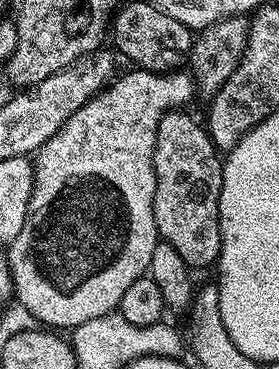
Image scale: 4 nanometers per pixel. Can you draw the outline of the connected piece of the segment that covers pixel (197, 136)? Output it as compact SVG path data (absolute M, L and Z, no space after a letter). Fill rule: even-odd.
M188 111L164 113L158 123L154 147L154 223L157 234L170 242L190 267L215 266L220 260L220 192L224 166L207 128L184 112Z

